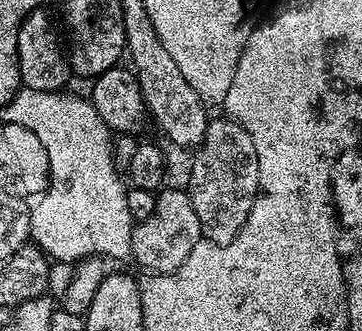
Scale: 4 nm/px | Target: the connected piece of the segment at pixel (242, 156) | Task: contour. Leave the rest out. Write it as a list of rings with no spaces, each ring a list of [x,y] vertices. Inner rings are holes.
[[[227,118],[209,119],[206,138],[195,149],[192,173],[186,191],[198,214],[201,237],[215,244],[229,244],[242,230],[260,191],[258,154],[254,154],[254,138],[237,122]]]

